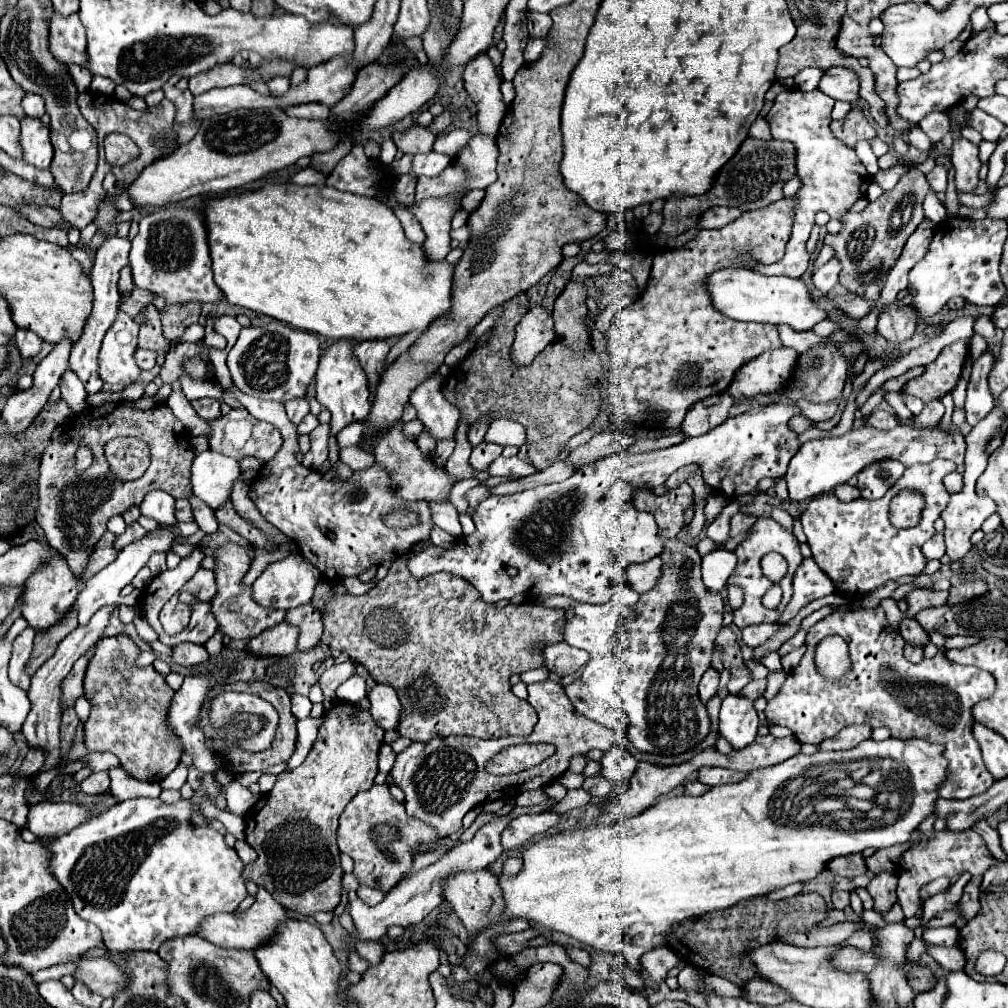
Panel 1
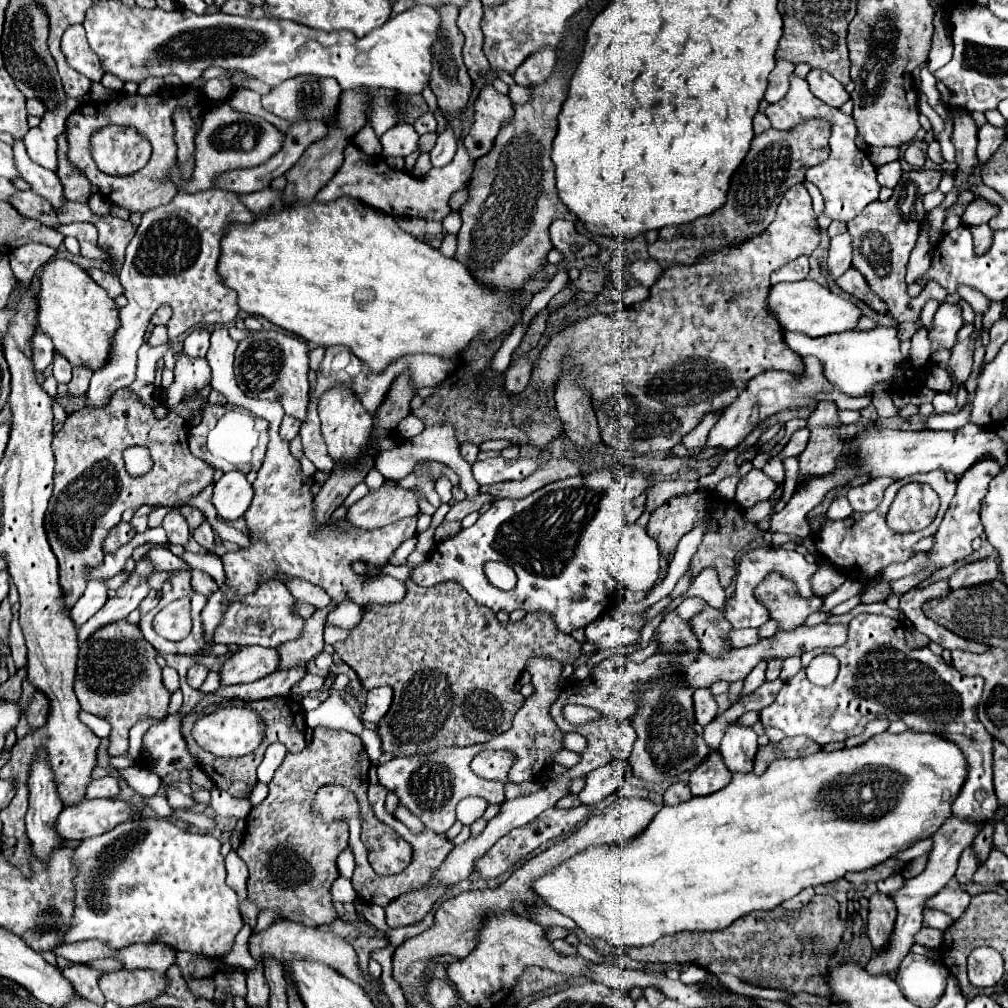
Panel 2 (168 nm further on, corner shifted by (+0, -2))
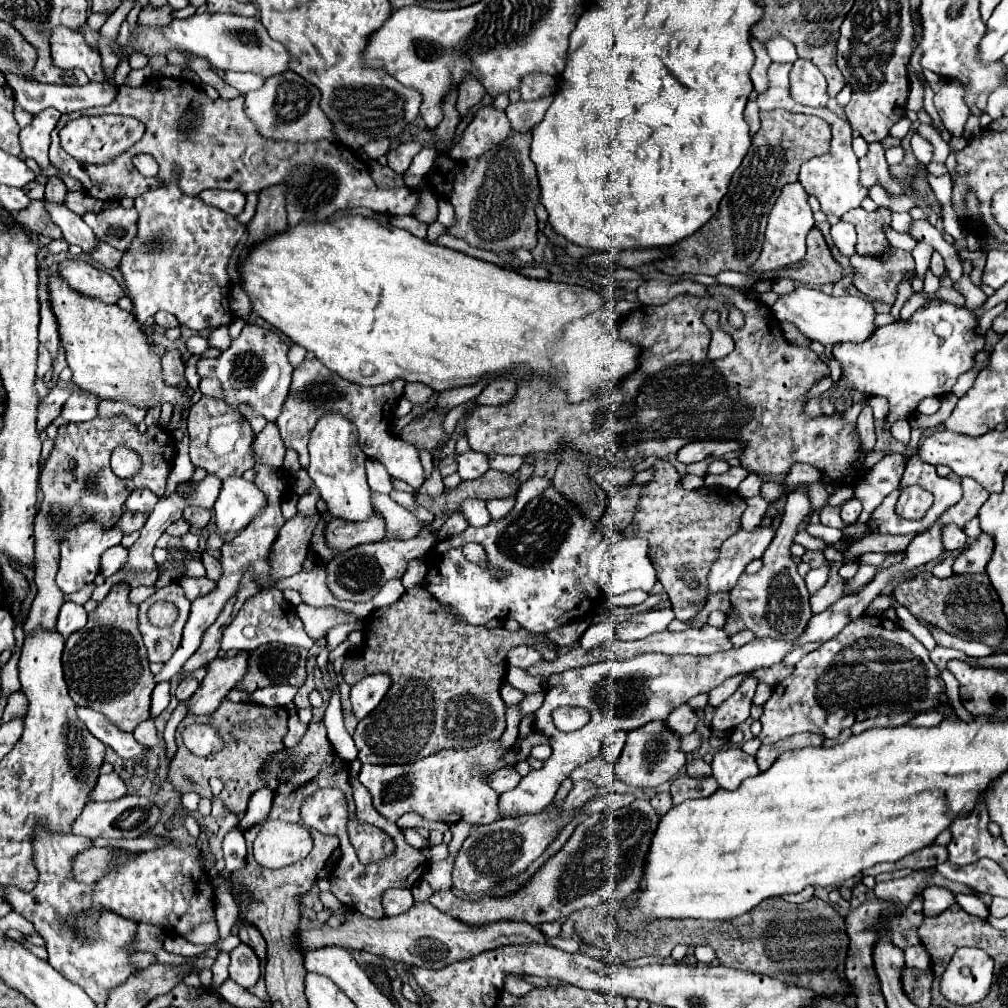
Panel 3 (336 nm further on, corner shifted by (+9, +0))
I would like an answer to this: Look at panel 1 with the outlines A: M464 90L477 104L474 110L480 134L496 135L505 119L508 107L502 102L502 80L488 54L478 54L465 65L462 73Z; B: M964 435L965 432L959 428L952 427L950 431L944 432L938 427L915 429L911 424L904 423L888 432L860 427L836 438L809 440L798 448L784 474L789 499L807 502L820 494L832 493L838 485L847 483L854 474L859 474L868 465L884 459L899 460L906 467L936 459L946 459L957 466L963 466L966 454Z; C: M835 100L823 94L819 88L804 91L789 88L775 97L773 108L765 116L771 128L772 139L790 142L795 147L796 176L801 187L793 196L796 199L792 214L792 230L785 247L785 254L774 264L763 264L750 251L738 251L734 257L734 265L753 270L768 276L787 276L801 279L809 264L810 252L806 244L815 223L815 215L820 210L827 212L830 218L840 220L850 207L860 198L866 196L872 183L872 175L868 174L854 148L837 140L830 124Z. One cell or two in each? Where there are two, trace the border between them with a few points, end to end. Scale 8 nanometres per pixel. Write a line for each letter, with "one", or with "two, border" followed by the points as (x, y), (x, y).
A: one
B: one
C: one

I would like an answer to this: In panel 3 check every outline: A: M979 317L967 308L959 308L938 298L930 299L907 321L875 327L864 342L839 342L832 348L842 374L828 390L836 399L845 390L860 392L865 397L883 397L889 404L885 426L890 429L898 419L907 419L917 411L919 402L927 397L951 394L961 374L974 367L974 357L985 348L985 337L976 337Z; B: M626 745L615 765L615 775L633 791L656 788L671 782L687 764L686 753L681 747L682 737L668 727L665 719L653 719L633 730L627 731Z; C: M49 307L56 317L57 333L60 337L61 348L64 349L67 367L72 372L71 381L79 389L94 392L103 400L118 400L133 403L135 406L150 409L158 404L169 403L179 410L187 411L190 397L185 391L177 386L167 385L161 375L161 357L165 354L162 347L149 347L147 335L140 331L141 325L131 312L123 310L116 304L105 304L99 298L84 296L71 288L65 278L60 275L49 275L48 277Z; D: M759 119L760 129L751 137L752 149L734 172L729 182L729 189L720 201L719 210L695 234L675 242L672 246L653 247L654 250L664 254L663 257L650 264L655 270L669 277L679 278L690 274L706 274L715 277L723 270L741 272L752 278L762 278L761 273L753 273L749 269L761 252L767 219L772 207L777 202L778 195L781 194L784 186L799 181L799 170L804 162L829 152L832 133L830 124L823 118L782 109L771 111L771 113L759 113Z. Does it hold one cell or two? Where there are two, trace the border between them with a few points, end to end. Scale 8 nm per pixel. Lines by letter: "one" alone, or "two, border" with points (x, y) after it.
A: one
B: one
C: one
D: one

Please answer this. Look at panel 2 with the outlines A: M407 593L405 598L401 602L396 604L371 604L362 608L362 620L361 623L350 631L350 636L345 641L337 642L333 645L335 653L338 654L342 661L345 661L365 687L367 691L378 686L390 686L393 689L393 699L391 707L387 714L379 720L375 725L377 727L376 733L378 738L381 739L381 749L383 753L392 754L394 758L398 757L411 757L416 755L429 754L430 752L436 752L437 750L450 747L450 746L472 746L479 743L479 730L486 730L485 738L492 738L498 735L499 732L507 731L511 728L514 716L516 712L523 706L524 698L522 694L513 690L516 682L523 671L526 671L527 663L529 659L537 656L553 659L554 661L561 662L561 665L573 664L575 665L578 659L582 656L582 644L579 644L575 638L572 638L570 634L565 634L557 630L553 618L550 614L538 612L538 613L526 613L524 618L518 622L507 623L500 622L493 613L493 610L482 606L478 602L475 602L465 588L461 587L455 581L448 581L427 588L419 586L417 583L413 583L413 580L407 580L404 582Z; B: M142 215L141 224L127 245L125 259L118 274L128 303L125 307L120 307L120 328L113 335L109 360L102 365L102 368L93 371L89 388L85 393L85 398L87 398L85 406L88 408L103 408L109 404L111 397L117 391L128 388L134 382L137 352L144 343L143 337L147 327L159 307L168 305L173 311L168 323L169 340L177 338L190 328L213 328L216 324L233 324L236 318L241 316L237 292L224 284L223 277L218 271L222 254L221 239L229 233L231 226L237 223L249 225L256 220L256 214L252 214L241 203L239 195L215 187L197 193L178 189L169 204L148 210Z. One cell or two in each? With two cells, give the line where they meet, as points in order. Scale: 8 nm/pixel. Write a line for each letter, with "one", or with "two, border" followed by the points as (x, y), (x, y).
A: one
B: one

